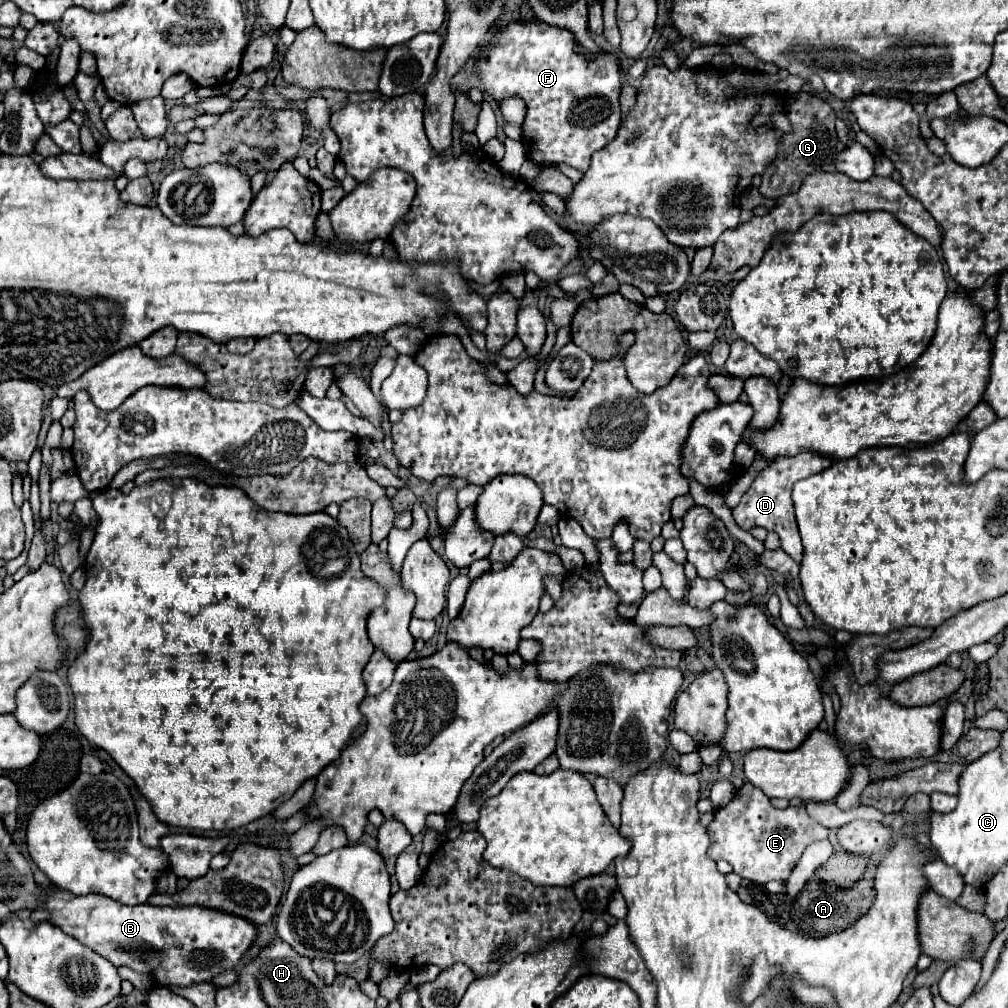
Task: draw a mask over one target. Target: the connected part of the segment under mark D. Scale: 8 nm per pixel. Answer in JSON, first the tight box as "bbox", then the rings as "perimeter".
{"bbox":[735,452,831,564],"perimeter":[[[801,452],[795,458],[777,458],[775,462],[769,464],[769,468],[753,480],[751,488],[743,494],[741,502],[735,506],[735,522],[749,530],[751,526],[763,526],[765,530],[773,530],[779,534],[781,538],[781,548],[783,552],[787,552],[797,564],[801,564],[803,560],[803,546],[801,546],[801,538],[797,532],[797,522],[795,522],[795,510],[793,510],[793,500],[791,500],[791,488],[797,480],[807,478],[811,474],[819,474],[821,470],[831,466],[831,458],[823,458],[819,454],[813,452]]]}

